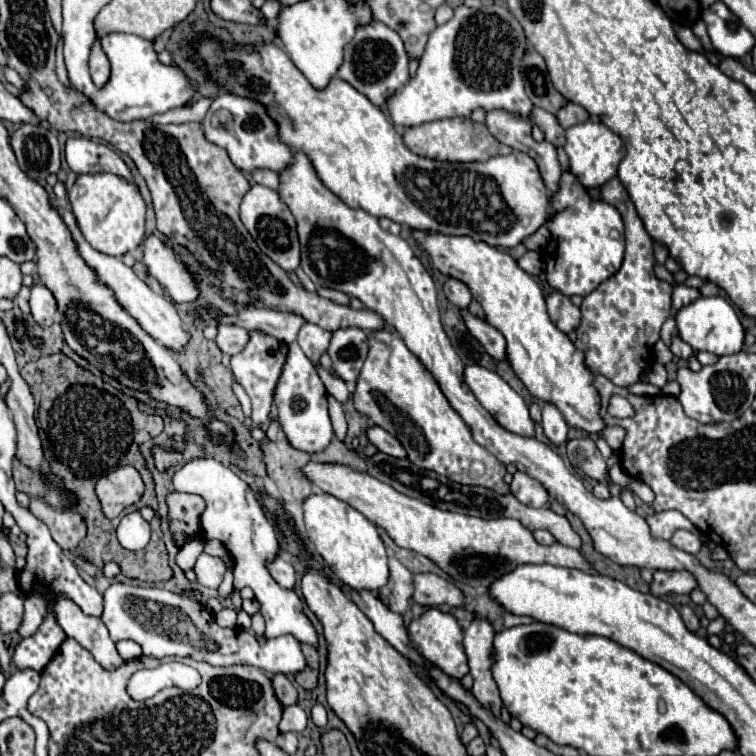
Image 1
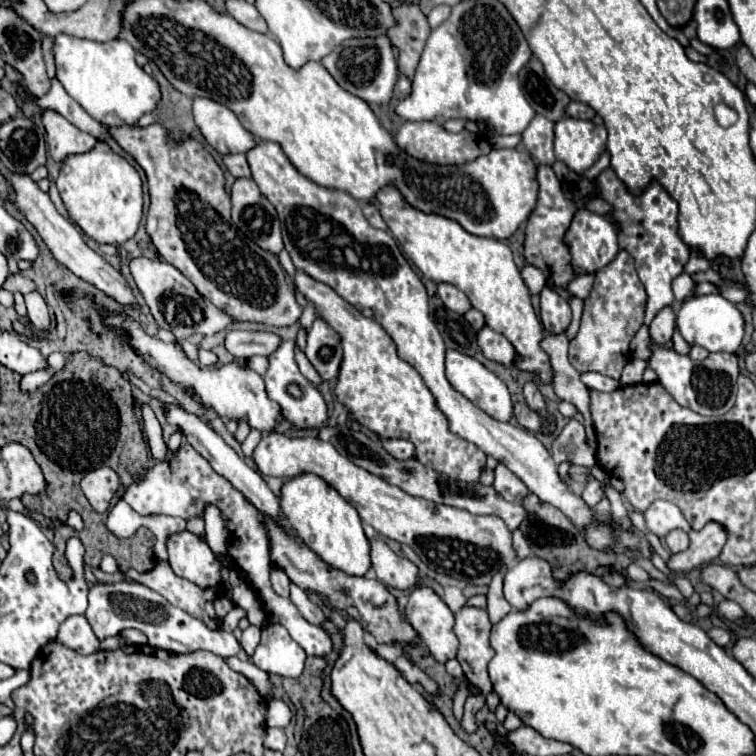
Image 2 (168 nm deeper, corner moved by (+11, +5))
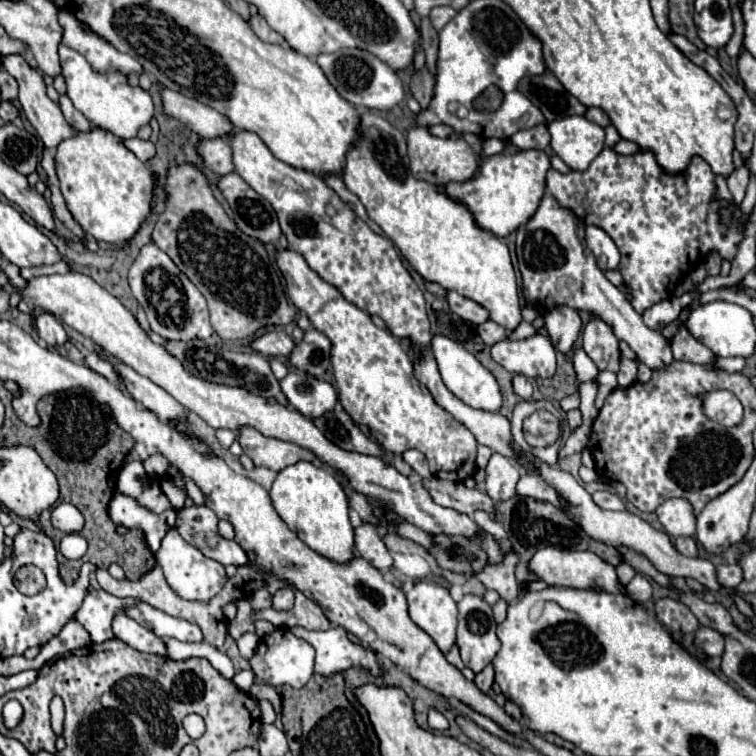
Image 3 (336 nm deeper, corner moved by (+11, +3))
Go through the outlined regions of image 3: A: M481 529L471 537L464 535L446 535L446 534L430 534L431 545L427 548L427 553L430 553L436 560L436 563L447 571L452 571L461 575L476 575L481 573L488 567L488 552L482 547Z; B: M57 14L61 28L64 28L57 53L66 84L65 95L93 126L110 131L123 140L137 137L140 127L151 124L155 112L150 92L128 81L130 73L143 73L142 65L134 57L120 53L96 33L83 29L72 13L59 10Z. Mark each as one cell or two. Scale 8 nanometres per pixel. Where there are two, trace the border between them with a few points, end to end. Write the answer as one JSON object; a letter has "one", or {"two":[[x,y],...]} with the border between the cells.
{"A":"one","B":{"two":[[61,42],[78,51],[96,70],[100,72],[120,70],[127,76]]}}

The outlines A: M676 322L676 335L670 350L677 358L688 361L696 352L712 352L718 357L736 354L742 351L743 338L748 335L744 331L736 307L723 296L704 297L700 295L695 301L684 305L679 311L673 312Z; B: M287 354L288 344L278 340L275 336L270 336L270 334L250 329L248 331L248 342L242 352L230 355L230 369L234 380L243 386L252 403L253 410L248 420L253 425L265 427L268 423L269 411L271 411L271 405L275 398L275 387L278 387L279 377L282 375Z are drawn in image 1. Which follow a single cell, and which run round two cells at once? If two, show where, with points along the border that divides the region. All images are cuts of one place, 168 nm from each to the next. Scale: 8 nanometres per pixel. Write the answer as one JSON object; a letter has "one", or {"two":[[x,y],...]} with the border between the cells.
{"A":{"two":[[675,335],[682,339],[694,352]]},"B":"one"}

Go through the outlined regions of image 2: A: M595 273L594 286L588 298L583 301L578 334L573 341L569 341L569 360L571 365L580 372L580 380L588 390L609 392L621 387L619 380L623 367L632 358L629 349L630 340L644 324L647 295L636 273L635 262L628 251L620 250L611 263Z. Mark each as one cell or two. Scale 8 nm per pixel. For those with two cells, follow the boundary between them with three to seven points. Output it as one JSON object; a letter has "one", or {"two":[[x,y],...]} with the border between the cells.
{"A":{"two":[[580,372],[596,370],[618,380]]}}

